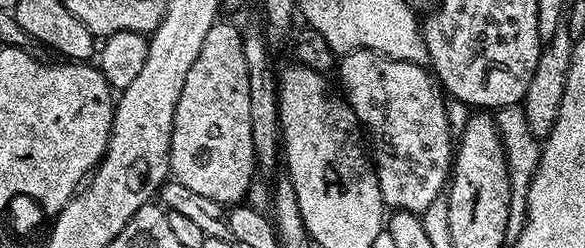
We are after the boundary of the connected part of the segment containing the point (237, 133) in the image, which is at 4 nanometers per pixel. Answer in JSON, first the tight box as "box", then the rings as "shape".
{"box":[169,21,258,205],"shape":[[[218,21],[211,33],[207,33],[203,49],[199,49],[199,57],[195,57],[195,65],[187,72],[187,81],[183,81],[171,133],[169,169],[174,180],[200,196],[237,205],[248,196],[255,182],[253,170],[258,167],[257,150],[251,137],[251,89],[247,85],[247,61],[243,61],[243,35],[231,24]]]}

